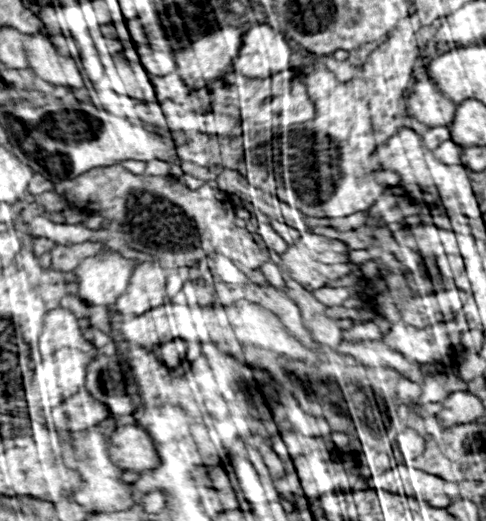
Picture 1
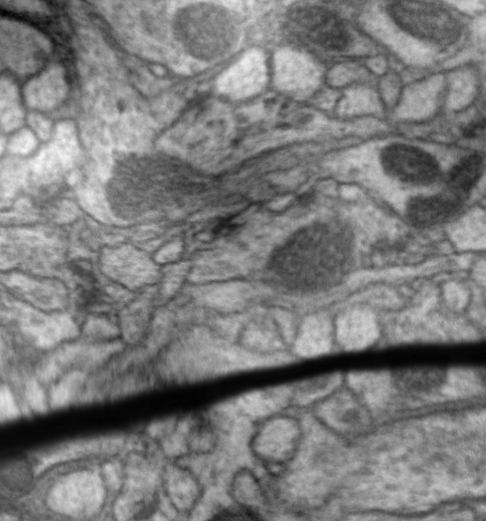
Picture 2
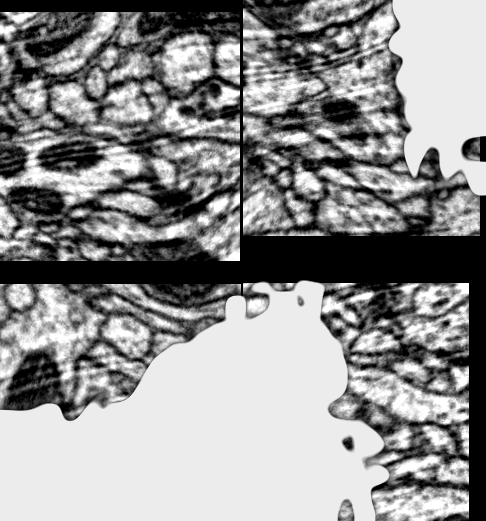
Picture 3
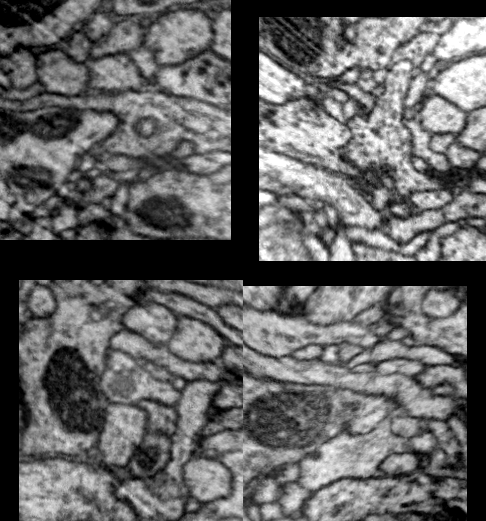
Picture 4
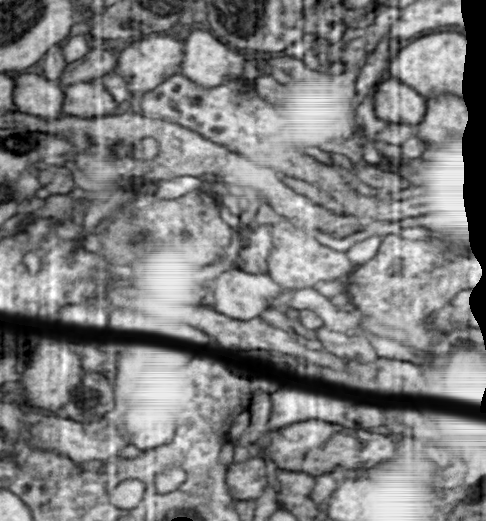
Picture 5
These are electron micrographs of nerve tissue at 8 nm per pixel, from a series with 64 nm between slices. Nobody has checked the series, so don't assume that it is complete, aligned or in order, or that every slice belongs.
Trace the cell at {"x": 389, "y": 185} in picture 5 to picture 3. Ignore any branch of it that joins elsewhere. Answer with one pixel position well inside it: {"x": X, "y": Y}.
{"x": 357, "y": 115}

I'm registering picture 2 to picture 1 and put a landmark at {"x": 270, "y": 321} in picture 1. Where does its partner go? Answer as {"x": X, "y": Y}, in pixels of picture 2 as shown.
{"x": 182, "y": 334}

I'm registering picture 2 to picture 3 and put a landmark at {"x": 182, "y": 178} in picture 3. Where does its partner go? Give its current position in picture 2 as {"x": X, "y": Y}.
{"x": 313, "y": 168}

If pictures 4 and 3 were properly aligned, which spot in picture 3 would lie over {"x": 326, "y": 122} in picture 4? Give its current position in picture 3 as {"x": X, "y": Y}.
{"x": 299, "y": 78}

